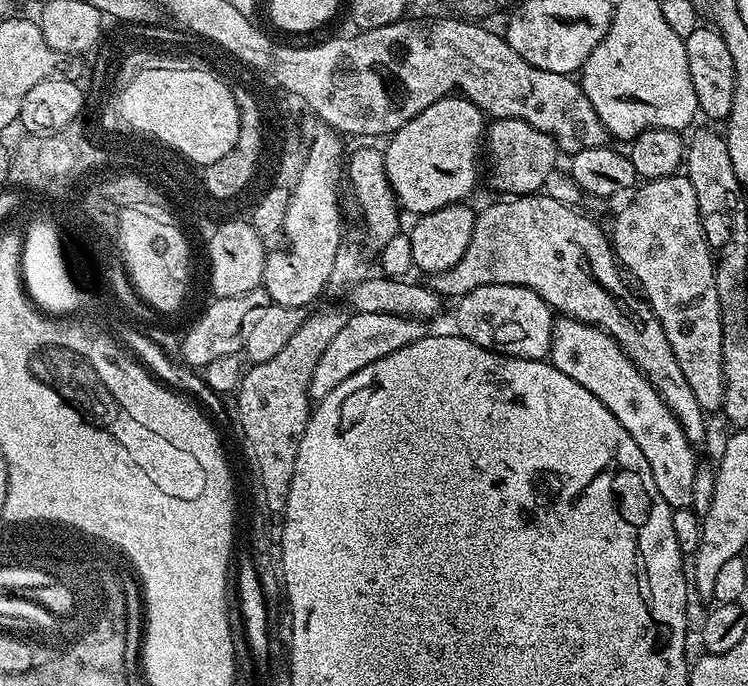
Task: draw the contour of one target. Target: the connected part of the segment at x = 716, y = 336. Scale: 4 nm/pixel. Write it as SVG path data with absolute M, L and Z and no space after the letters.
M677 174L643 181L628 198L628 205L617 214L612 224L612 232L610 228L612 251L623 271L644 287L643 299L654 310L658 322L662 322L662 330L666 330L666 342L670 342L670 350L674 350L674 358L678 358L678 366L682 366L682 374L686 374L686 382L690 390L694 390L694 398L698 398L705 413L712 414L724 402L724 327L716 289L714 252L712 248L708 249L710 239L699 217L697 195L687 175Z

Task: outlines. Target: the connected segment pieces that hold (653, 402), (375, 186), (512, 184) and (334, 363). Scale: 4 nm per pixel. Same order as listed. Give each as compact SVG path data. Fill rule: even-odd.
M560 316L552 322L550 363L558 370L562 370L566 378L574 378L578 386L586 386L586 390L590 390L590 394L594 394L594 398L598 398L598 402L602 402L602 406L606 406L606 410L610 410L610 414L614 414L614 418L622 422L626 434L630 434L630 438L638 442L638 450L642 450L646 462L650 462L650 474L654 474L654 486L658 486L658 494L666 498L668 505L672 509L689 507L692 502L691 486L698 463L698 456L692 453L695 452L694 446L686 438L678 418L670 414L666 402L658 398L654 386L650 386L650 382L641 374L638 366L630 362L630 358L620 348L620 343L593 324L584 324L581 320L571 320L568 316Z
M377 148L351 149L346 160L346 188L352 191L352 200L360 211L360 224L364 227L364 248L360 244L341 243L338 254L334 254L334 270L332 271L331 283L351 286L359 280L364 280L370 275L371 266L374 264L373 254L379 253L386 246L390 238L394 238L402 232L400 216L402 209L396 203L396 197L392 195L388 187L388 179L384 177L384 153ZM368 252L373 252L372 256Z
M514 118L492 120L487 125L486 135L483 137L482 144L486 149L486 156L488 152L489 182L500 191L500 194L507 194L509 197L531 196L539 193L543 189L540 187L547 182L548 175L556 168L558 149L552 137L542 134L542 130L534 130L534 126L530 126L521 120L515 120Z
M361 312L349 315L342 330L338 330L330 346L326 346L322 358L318 358L318 366L314 366L308 387L309 397L316 402L324 400L326 394L330 394L334 386L342 386L350 374L358 374L358 370L370 366L370 362L378 362L378 358L386 358L386 354L394 354L394 350L402 350L402 346L410 346L410 342L418 342L425 335L425 321L412 320L409 316Z

